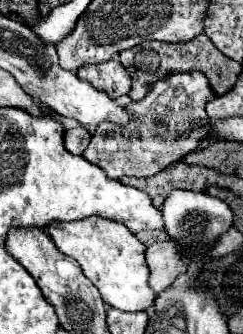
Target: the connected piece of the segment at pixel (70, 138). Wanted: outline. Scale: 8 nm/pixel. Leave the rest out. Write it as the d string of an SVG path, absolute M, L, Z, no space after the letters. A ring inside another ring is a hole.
M82 125L68 129L66 135L64 135L64 145L74 155L82 155L84 149L88 147L88 141L90 141L90 133Z

